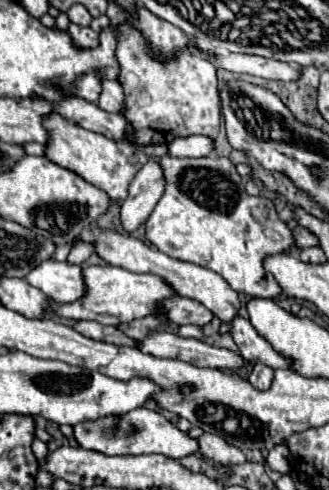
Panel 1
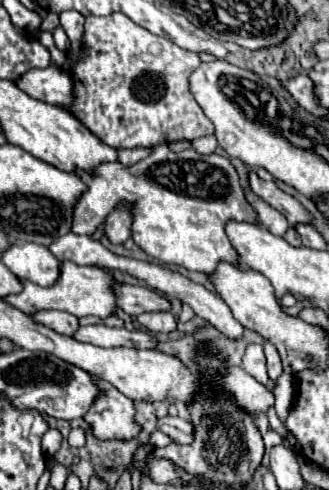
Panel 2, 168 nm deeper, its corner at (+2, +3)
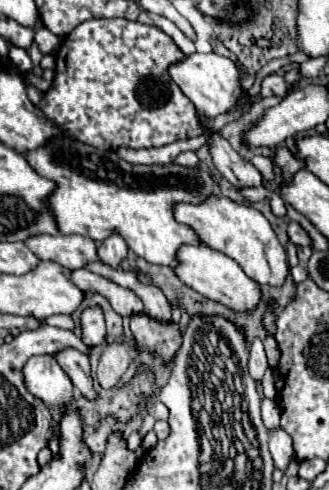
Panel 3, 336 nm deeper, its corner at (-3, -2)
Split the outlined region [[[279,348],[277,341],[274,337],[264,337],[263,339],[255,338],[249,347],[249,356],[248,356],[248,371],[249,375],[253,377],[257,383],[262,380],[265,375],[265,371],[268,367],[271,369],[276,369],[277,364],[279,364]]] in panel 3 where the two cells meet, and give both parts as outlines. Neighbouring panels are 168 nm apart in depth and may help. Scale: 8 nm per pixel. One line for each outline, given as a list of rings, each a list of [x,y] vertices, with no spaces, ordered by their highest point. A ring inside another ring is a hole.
[[[264,337],[263,339],[264,349],[266,356],[268,357],[268,367],[271,367],[271,369],[276,369],[280,358],[277,341],[274,339],[274,337]]]
[[[255,338],[249,347],[248,371],[257,383],[268,369],[268,357],[264,349],[264,339]]]

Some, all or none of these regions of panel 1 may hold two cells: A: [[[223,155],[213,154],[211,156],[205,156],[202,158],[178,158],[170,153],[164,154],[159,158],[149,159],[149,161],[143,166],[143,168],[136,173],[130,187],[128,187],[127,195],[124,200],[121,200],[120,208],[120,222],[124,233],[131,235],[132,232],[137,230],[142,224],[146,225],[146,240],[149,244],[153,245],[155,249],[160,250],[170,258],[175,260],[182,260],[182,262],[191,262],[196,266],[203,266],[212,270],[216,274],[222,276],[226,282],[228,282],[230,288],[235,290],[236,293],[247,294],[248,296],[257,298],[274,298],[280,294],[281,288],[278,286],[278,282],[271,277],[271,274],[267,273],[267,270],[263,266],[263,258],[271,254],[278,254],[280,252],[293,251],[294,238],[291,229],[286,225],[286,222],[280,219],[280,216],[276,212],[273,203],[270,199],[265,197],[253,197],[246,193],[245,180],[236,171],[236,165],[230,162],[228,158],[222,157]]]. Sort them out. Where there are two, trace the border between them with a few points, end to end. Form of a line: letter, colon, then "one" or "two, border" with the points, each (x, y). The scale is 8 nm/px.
A: two, border (158, 160), (164, 186), (145, 223)

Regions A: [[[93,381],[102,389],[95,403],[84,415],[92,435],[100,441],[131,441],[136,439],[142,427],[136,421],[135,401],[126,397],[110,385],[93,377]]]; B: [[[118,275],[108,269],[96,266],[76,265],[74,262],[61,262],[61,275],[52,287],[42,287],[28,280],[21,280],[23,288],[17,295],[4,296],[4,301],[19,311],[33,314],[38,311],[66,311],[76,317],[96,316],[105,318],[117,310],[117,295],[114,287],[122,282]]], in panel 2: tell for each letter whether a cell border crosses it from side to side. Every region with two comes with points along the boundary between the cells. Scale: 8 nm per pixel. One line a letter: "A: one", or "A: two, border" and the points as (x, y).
A: one
B: one

